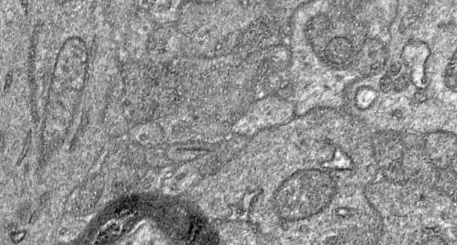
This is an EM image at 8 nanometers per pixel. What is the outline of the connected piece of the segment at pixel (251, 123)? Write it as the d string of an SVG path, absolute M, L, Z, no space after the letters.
M277 94L255 100L231 127L231 134L252 138L258 132L289 122L295 117L295 103Z

